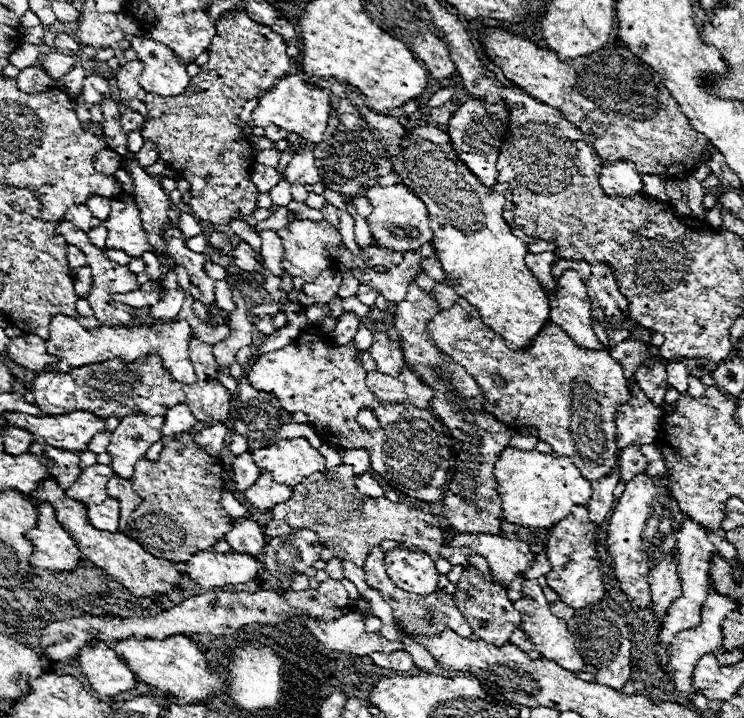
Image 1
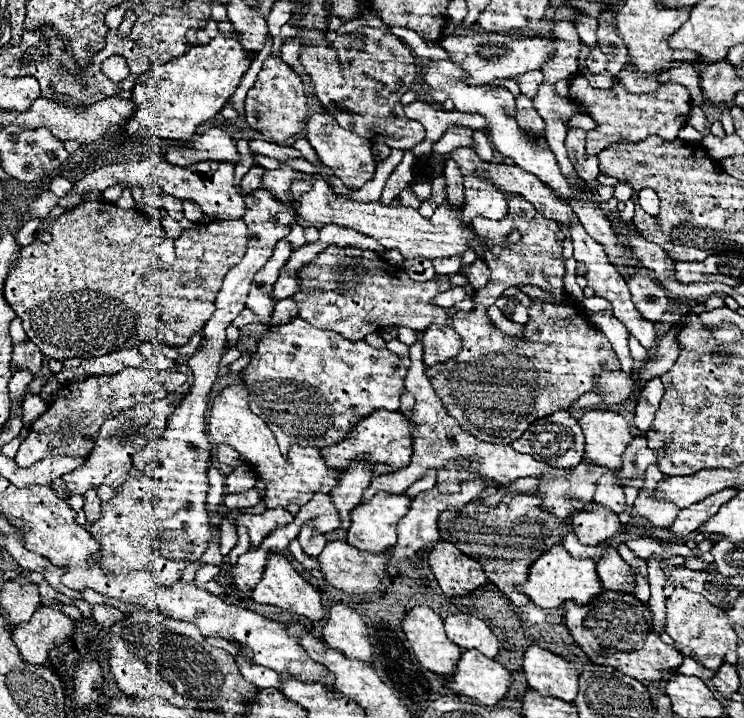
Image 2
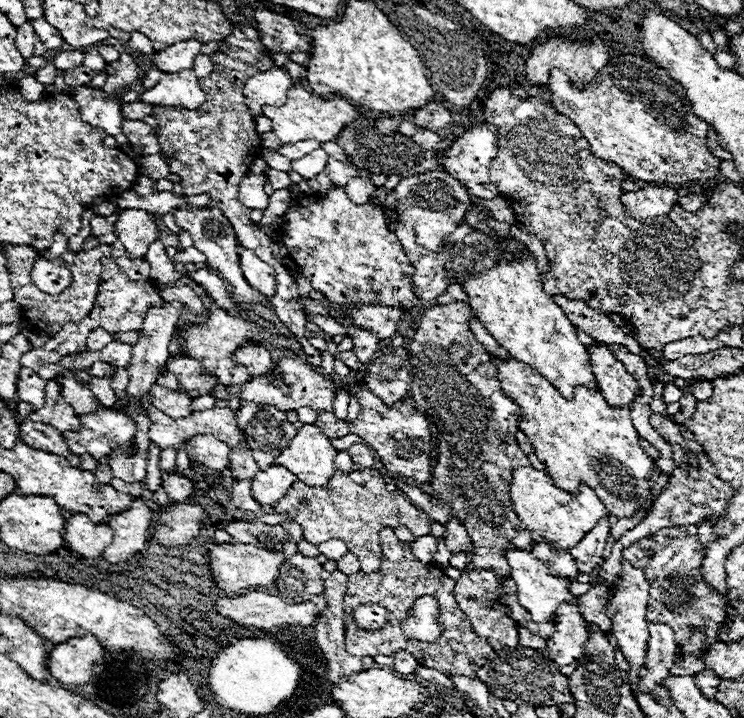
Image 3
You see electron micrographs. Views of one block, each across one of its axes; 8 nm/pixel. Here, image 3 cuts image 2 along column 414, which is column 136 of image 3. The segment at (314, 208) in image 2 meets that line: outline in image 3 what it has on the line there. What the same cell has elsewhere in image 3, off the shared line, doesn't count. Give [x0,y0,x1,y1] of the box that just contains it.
[114,210,158,258]

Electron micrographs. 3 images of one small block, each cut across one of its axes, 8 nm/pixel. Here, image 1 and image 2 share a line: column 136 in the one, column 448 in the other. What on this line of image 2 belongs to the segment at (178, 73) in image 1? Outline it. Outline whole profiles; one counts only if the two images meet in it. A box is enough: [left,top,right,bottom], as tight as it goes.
[440,32,554,86]

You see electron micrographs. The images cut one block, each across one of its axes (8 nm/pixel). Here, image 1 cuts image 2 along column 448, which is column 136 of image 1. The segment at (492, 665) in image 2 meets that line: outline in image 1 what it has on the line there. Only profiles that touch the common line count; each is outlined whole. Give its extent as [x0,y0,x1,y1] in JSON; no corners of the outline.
[76,642,138,696]

